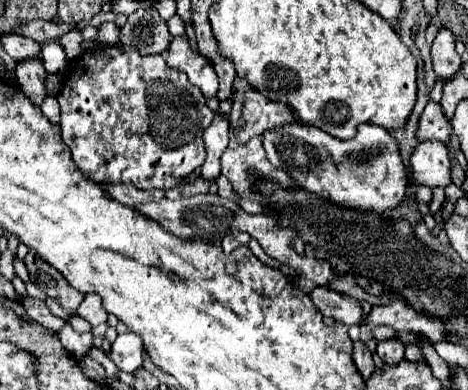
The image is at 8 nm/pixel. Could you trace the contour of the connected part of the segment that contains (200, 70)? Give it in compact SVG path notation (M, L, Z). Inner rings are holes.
M175 37L171 41L167 51L167 65L187 73L189 83L199 87L205 97L215 97L219 87L218 76L203 55L193 53L187 37Z

